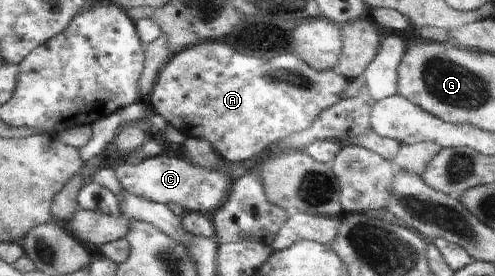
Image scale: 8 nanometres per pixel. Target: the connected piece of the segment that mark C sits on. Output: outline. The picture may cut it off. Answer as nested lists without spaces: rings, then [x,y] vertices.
[[[166,154],[144,159],[135,165],[121,165],[115,171],[119,183],[130,194],[158,204],[175,201],[186,212],[199,212],[209,217],[226,200],[233,181],[225,173],[225,165],[219,170],[208,170],[197,164],[188,163],[187,160],[167,157]]]

